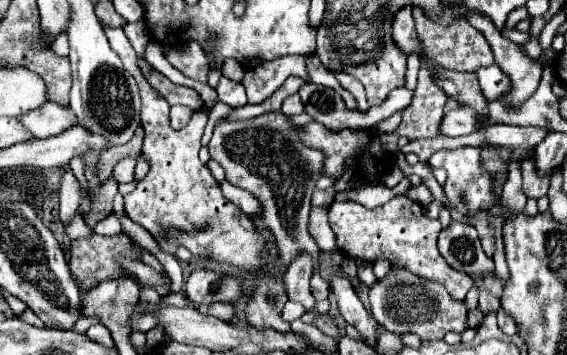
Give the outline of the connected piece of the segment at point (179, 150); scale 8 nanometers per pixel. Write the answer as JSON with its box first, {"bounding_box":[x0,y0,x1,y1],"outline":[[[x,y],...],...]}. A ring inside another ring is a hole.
{"bounding_box":[103,25,291,333],"outline":[[[103,25],[103,31],[111,43],[111,47],[121,57],[125,69],[135,77],[139,91],[141,91],[141,125],[145,129],[145,149],[141,149],[141,155],[149,161],[149,173],[143,181],[137,183],[135,191],[124,196],[124,209],[127,217],[147,229],[151,237],[157,241],[161,251],[175,255],[175,251],[181,247],[187,247],[195,257],[201,259],[213,259],[217,263],[237,265],[251,273],[253,279],[257,279],[257,291],[253,291],[247,297],[245,303],[245,319],[251,325],[269,325],[281,333],[291,331],[289,323],[281,319],[281,309],[287,303],[287,291],[281,277],[275,277],[273,273],[263,273],[263,269],[269,265],[269,249],[265,239],[257,233],[253,221],[249,215],[245,215],[235,203],[227,201],[223,197],[221,185],[211,175],[209,167],[199,161],[201,138],[208,121],[208,111],[201,109],[193,113],[189,123],[181,130],[173,130],[169,127],[169,105],[167,101],[147,83],[143,77],[137,55],[133,47],[129,45],[129,39],[125,37],[121,27],[107,27]],[[267,295],[275,295],[277,303],[269,305]]]}

